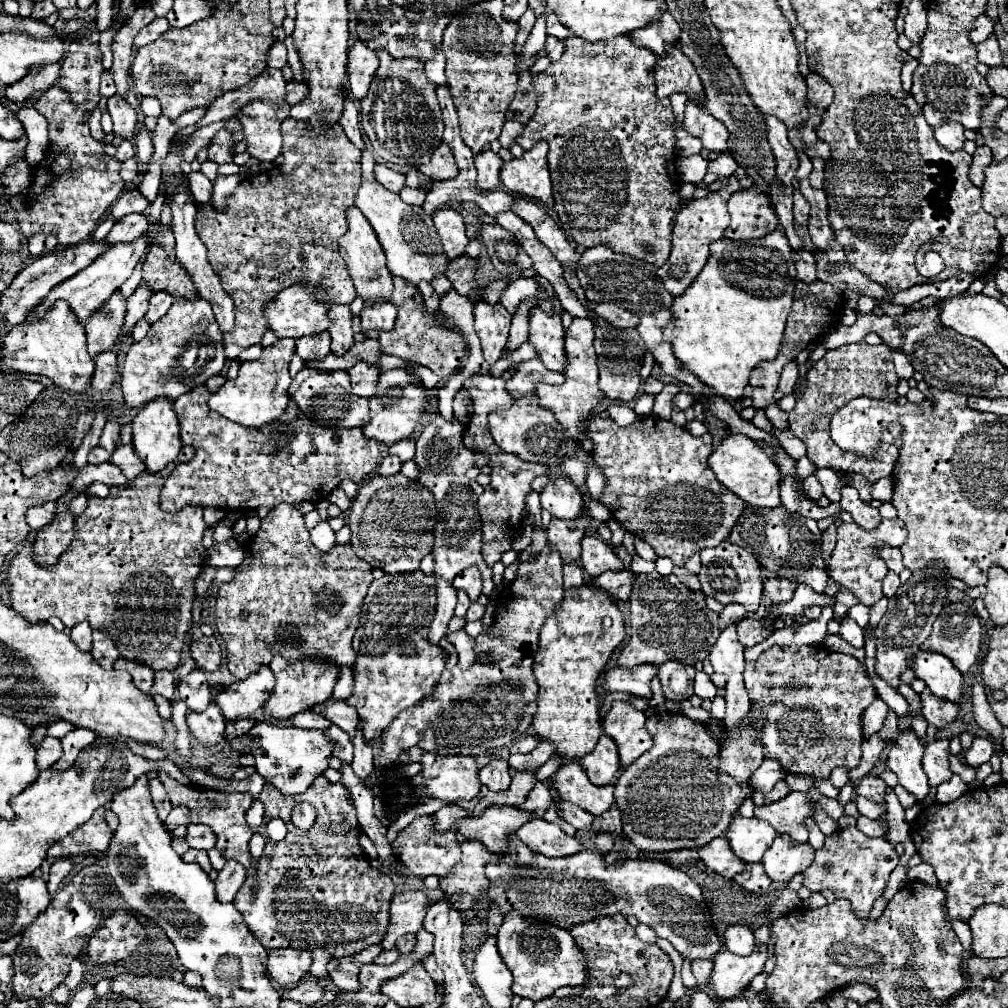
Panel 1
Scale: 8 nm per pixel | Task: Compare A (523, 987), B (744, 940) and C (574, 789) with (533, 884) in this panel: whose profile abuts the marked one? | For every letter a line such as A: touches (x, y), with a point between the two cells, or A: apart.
A: touches (536, 919)
B: touches (724, 942)
C: apart

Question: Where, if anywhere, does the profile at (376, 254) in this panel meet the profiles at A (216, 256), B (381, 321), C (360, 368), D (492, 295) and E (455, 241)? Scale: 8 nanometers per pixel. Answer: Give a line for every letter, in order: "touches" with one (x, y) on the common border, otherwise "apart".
A: touches (339, 251)
B: touches (377, 300)
C: apart
D: apart
E: apart

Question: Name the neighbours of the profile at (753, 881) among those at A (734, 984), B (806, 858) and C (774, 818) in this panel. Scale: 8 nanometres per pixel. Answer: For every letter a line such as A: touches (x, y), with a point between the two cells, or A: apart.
A: apart
B: touches (765, 871)
C: apart

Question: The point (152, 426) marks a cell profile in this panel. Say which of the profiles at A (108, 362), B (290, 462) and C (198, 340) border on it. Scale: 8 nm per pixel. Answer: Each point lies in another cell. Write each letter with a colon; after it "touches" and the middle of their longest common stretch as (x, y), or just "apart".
A: apart
B: touches (178, 422)
C: touches (155, 399)

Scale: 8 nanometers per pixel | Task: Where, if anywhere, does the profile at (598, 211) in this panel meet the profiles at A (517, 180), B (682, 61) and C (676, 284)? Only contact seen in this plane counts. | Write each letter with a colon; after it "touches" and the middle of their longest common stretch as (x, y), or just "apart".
A: touches (547, 164)
B: touches (655, 82)
C: touches (672, 237)

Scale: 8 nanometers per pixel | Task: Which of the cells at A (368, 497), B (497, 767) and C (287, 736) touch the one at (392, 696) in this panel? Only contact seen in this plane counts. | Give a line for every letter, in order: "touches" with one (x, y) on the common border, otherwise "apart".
A: touches (402, 573)
B: apart
C: apart

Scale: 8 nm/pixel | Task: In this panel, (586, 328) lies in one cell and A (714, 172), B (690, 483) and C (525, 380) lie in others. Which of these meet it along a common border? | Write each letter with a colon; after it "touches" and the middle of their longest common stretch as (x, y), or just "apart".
A: apart
B: touches (585, 426)
C: touches (552, 384)

